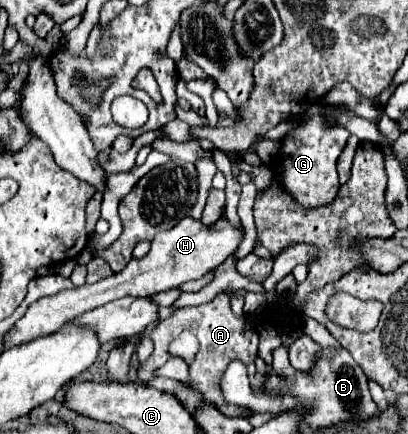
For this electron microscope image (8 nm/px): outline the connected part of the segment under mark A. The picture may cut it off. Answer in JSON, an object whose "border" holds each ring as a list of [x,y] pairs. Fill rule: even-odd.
{"border":[[[218,293],[210,303],[204,303],[204,305],[198,305],[198,307],[182,307],[178,309],[172,317],[168,317],[166,321],[160,321],[156,325],[154,331],[150,331],[150,339],[154,343],[154,351],[150,355],[150,359],[140,365],[138,369],[138,379],[142,383],[146,383],[148,379],[154,377],[154,371],[158,367],[162,367],[168,359],[172,359],[168,347],[170,343],[174,341],[174,337],[178,337],[182,331],[190,331],[198,337],[200,341],[200,349],[194,357],[194,367],[190,371],[190,377],[192,377],[192,389],[200,391],[202,397],[206,401],[212,401],[216,403],[216,407],[224,413],[224,415],[230,415],[230,417],[244,417],[248,413],[248,409],[244,407],[238,407],[238,405],[232,405],[232,403],[226,403],[224,397],[222,397],[222,391],[218,389],[218,379],[220,375],[224,373],[226,365],[232,361],[232,359],[240,359],[246,369],[248,369],[248,375],[250,375],[250,383],[252,383],[252,389],[254,391],[262,391],[262,385],[260,385],[260,377],[256,375],[256,369],[254,369],[254,357],[256,357],[256,349],[258,349],[258,333],[256,329],[252,331],[244,331],[244,319],[238,319],[234,317],[232,309],[230,309],[230,303],[228,303],[228,295],[226,293]]]}

